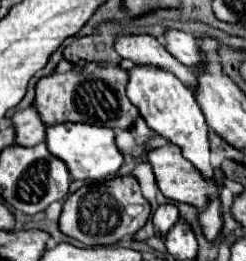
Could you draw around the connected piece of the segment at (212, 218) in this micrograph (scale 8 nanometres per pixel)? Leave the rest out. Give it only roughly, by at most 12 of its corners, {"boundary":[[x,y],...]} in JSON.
{"boundary":[[220,198],[200,214],[200,224],[208,240],[222,230]]}

